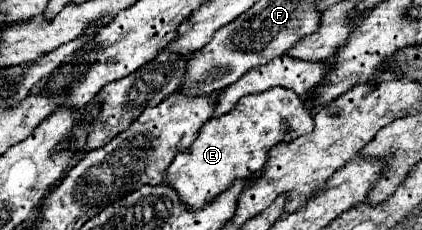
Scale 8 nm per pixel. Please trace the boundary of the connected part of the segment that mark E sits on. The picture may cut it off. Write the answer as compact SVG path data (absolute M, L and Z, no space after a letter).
M275 86L261 94L243 96L229 114L211 118L201 126L197 140L175 156L167 168L165 180L177 190L187 206L201 208L221 194L223 188L229 188L233 180L251 178L261 172L273 146L309 134L311 130L313 118L307 104L289 88Z

